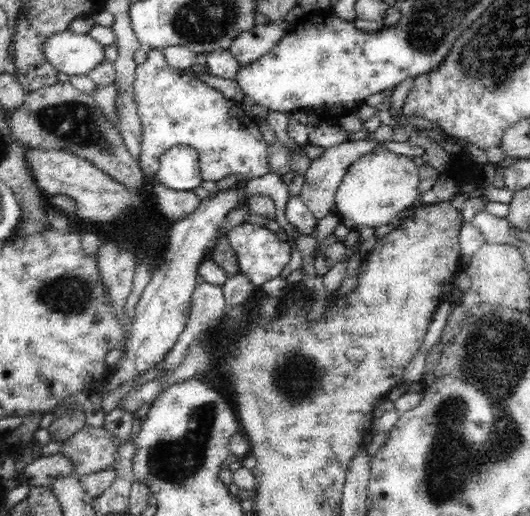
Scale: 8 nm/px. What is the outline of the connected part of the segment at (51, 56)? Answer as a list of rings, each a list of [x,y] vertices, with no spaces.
[[[70,29],[48,37],[44,41],[44,58],[58,72],[87,75],[105,58],[104,47],[87,33],[74,34]]]

